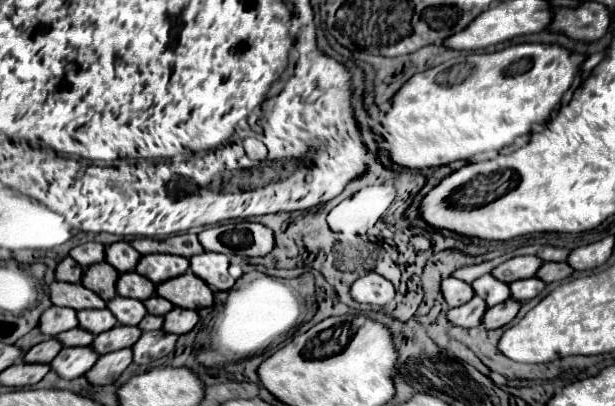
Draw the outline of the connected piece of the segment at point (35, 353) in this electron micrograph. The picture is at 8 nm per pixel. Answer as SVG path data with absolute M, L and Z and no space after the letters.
M48 338L48 340L32 346L32 348L24 354L22 362L28 362L28 364L48 364L60 350L62 350L62 346L60 346L54 338Z

